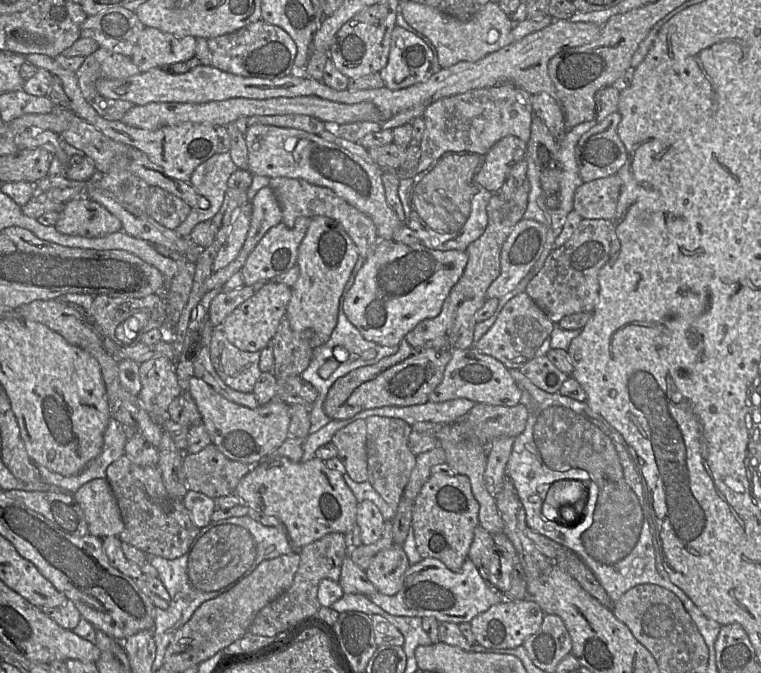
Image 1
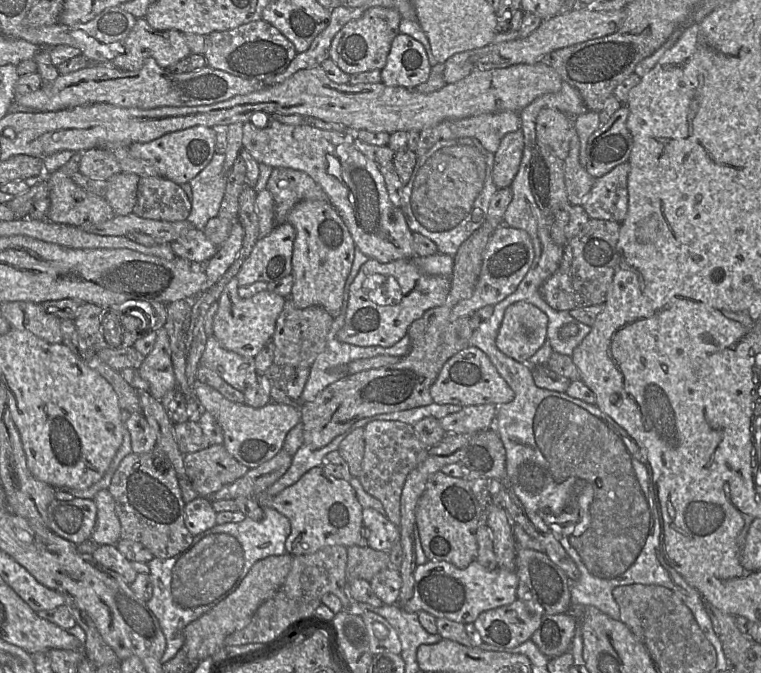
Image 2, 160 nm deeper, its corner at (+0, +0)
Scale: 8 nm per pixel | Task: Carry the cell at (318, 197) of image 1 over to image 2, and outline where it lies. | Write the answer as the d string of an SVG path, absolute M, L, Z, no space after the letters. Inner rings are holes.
M273 168L266 189L274 199L276 225L285 223L288 213L303 200L328 202L322 187L300 170Z

